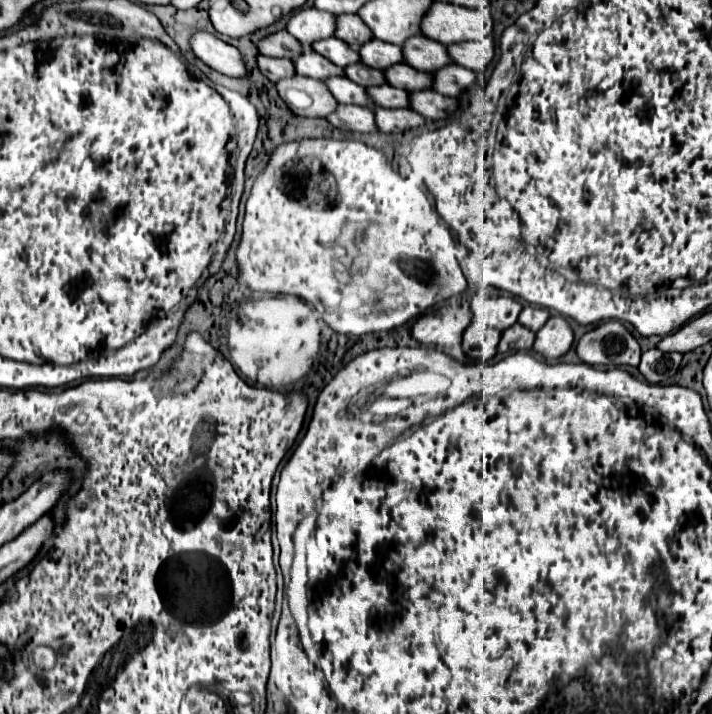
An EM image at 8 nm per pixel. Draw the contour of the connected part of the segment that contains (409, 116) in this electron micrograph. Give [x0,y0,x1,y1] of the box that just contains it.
[375,107,429,133]

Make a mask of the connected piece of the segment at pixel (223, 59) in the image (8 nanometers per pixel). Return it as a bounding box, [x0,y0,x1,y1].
[191,31,247,77]

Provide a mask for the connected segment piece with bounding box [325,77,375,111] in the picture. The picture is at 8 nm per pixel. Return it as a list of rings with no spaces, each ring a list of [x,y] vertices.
[[[331,77],[329,81],[325,81],[329,91],[335,95],[335,99],[339,103],[349,103],[349,105],[361,105],[361,107],[367,107],[367,109],[373,109],[375,111],[375,105],[373,101],[369,99],[367,95],[367,89],[353,83],[351,79],[347,77]]]

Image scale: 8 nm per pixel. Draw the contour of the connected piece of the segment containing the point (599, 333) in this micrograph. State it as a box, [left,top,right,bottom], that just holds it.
[577,321,641,367]

